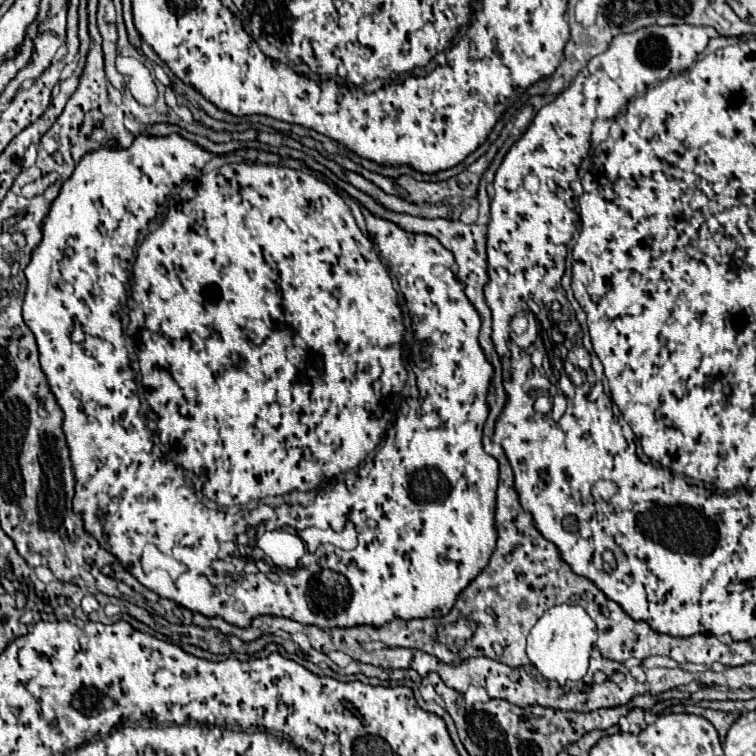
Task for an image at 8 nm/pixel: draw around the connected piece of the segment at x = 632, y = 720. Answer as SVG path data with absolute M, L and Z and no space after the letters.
M634 707L628 715L626 715L628 723L630 723L630 733L640 733L642 729L646 729L646 721L644 721L644 709Z

